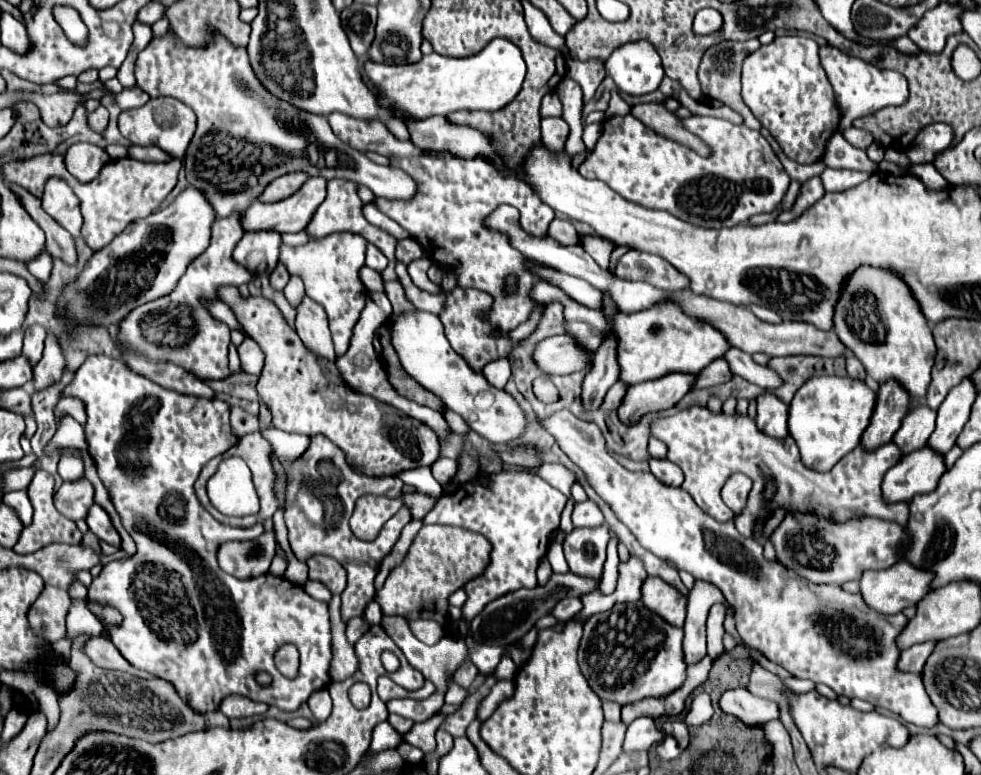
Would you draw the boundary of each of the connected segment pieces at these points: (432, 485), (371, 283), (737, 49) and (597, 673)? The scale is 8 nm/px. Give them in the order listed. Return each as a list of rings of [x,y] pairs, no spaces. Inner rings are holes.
[[[414,468],[414,470],[406,470],[400,474],[400,478],[406,484],[414,484],[422,494],[430,494],[434,500],[438,496],[442,496],[442,486],[434,480],[430,468]]]
[[[364,266],[360,270],[360,276],[362,276],[362,282],[366,284],[368,292],[384,292],[384,280],[376,270],[370,270],[368,266]]]
[[[752,38],[752,40],[724,40],[724,42],[718,42],[714,46],[710,46],[704,54],[704,62],[702,62],[702,92],[712,98],[712,100],[720,100],[724,102],[726,106],[730,106],[732,110],[736,110],[738,114],[742,114],[744,118],[744,126],[752,128],[752,130],[760,130],[762,124],[754,118],[754,114],[750,112],[750,108],[744,104],[742,96],[740,96],[740,72],[742,72],[742,62],[744,58],[754,52],[756,48],[760,48],[760,42],[758,38]]]
[[[642,602],[616,604],[608,612],[590,616],[590,620],[584,624],[584,636],[578,648],[578,666],[600,700],[610,700],[626,706],[640,702],[642,698],[662,698],[664,694],[678,690],[686,678],[686,664],[682,660],[682,636],[682,628],[670,626],[658,614],[650,612]]]

